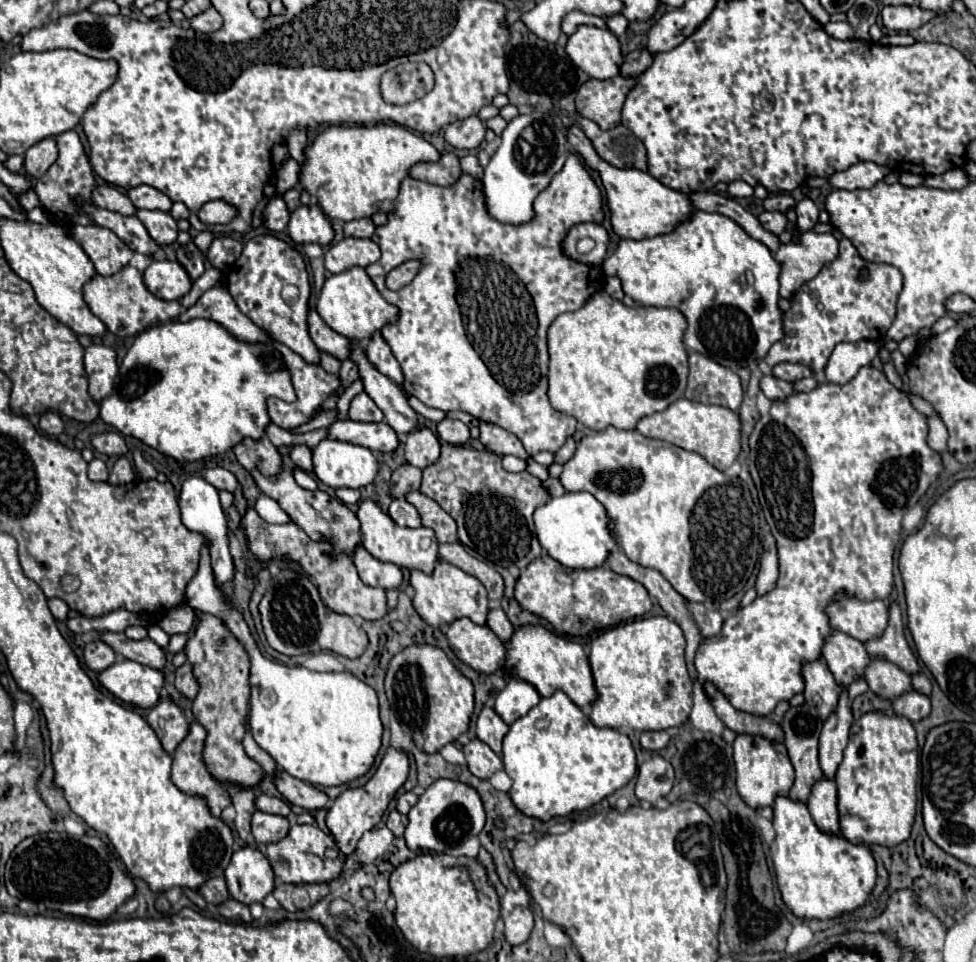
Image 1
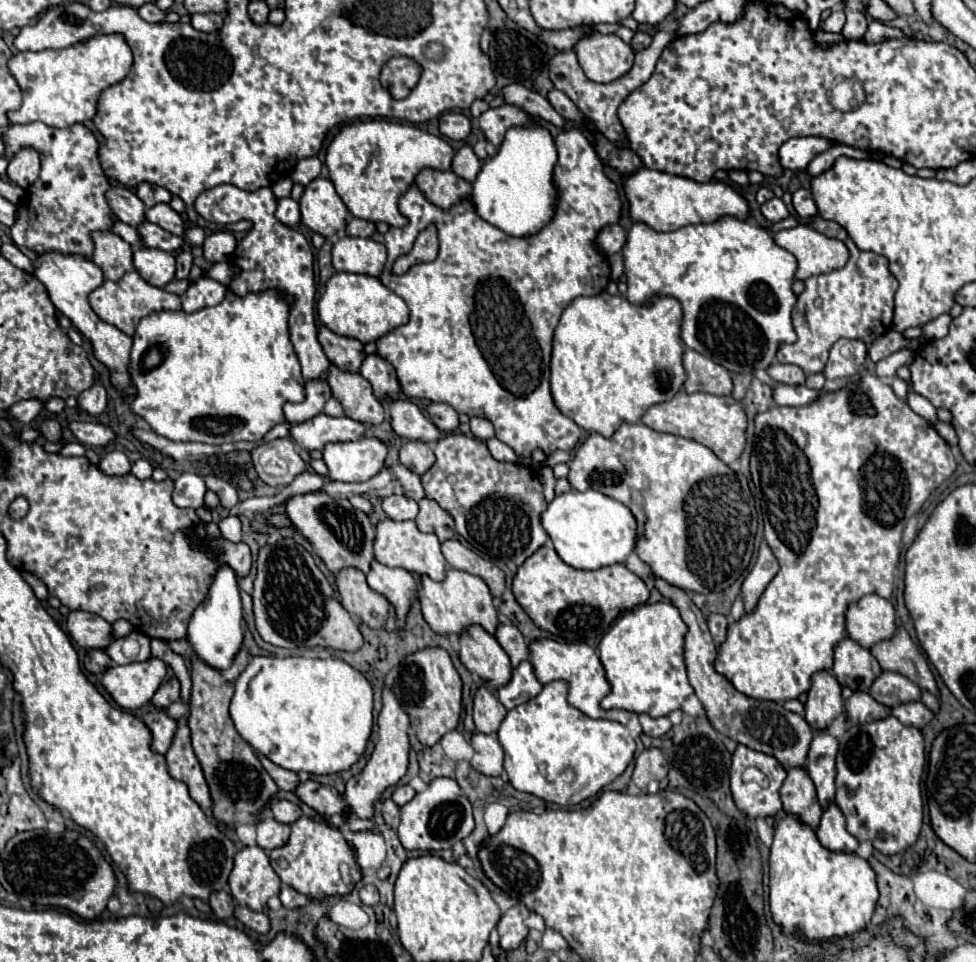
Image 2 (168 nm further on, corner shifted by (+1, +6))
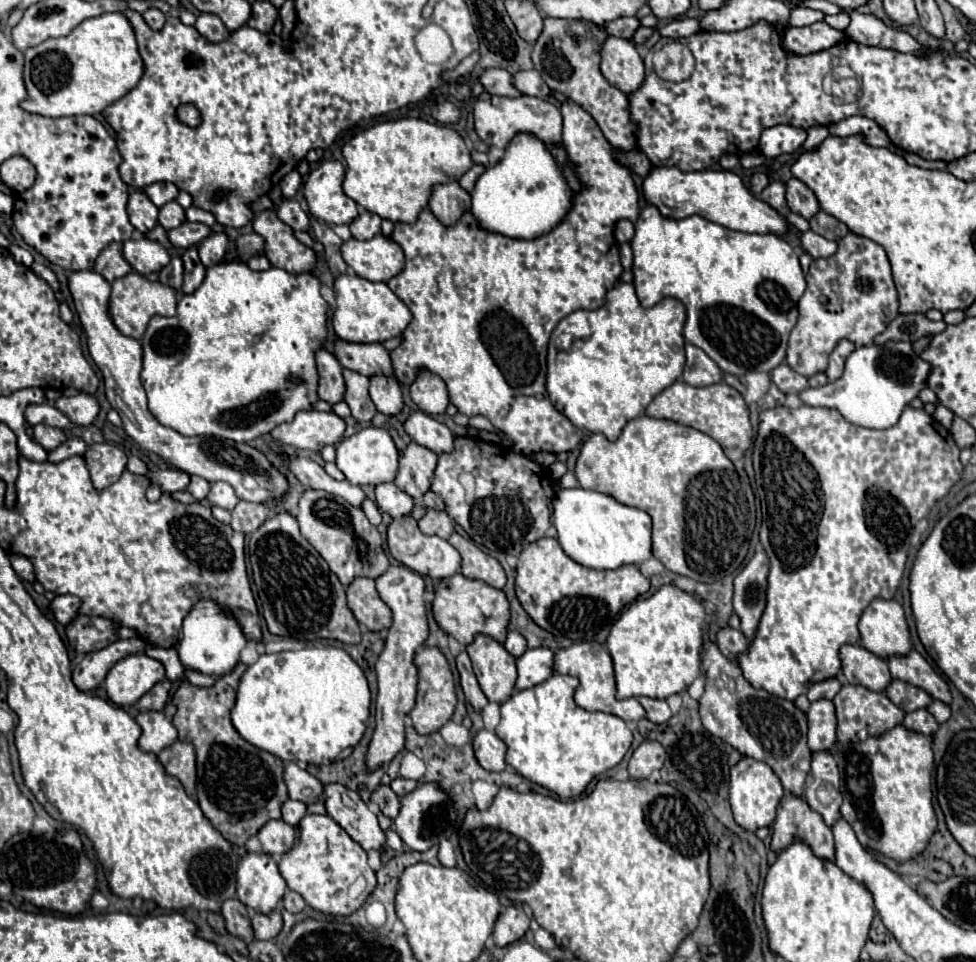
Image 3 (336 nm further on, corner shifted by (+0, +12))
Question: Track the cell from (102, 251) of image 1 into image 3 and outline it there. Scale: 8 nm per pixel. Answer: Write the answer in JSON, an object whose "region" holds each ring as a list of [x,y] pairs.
{"region":[[[112,242],[108,244],[100,256],[96,258],[94,270],[98,274],[102,274],[108,282],[114,282],[116,278],[128,274],[132,270],[132,266],[126,262],[126,258],[122,256],[122,244],[120,242]]]}

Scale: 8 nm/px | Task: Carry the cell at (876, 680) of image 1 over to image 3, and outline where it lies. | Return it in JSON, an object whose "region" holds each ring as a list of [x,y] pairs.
{"region":[[[894,678],[894,680],[888,684],[888,688],[886,688],[884,694],[886,694],[898,708],[902,708],[904,712],[910,712],[910,708],[926,708],[926,706],[932,702],[932,698],[930,698],[922,688],[916,688],[916,686],[908,684],[908,682],[904,682],[904,680],[898,680],[898,678]]]}

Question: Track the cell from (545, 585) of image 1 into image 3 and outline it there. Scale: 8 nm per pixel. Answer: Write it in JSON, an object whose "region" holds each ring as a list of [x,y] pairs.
{"region":[[[542,538],[536,540],[534,544],[528,544],[516,566],[516,596],[522,604],[522,608],[528,612],[528,616],[544,630],[548,630],[554,636],[564,636],[570,638],[572,642],[584,642],[584,640],[594,640],[594,642],[604,642],[608,638],[608,632],[612,624],[616,622],[616,616],[620,610],[634,602],[638,596],[646,594],[650,590],[650,580],[640,574],[640,570],[632,564],[620,566],[616,570],[594,570],[586,568],[572,558],[564,554],[560,548],[558,540],[554,538]]]}

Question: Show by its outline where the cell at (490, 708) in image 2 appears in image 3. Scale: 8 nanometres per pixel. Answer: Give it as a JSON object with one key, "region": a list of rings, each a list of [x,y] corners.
{"region":[[[466,652],[458,654],[456,656],[456,664],[458,664],[458,672],[460,672],[460,684],[462,684],[462,690],[464,690],[464,696],[466,700],[472,704],[472,708],[476,712],[482,712],[482,708],[490,702],[486,698],[486,694],[482,692],[474,672],[472,672],[472,666],[470,666],[470,658]]]}

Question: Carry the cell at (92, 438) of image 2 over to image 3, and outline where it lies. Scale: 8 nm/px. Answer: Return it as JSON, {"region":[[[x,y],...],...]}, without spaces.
{"region":[[[32,404],[32,406],[28,406],[26,420],[32,426],[36,426],[36,424],[42,422],[42,424],[50,424],[50,426],[56,426],[56,428],[62,428],[62,430],[78,428],[64,412],[60,412],[52,404]]]}

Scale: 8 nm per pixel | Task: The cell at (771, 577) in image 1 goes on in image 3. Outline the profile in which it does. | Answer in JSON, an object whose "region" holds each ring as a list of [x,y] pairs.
{"region":[[[756,550],[752,560],[734,578],[734,610],[740,616],[742,632],[750,640],[766,608],[766,578],[770,562],[764,550]]]}

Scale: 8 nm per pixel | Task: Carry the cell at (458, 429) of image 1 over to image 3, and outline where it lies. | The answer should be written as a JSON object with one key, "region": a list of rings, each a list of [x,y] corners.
{"region":[[[426,370],[420,372],[416,382],[410,386],[410,396],[426,414],[444,414],[450,404],[446,384]]]}

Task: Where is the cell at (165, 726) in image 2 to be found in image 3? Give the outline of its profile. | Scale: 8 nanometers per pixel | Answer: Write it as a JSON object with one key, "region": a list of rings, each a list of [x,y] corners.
{"region":[[[146,710],[136,716],[138,726],[142,728],[142,736],[138,740],[140,748],[144,752],[160,752],[168,748],[172,742],[176,742],[176,728],[174,724],[164,716],[164,712]]]}

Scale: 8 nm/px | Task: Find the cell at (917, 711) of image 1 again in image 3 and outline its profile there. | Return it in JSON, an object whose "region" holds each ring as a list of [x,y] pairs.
{"region":[[[920,708],[920,710],[914,710],[914,712],[908,712],[904,716],[904,722],[906,728],[914,728],[916,732],[922,732],[926,736],[934,734],[938,730],[938,722],[936,718],[926,710],[926,708]]]}

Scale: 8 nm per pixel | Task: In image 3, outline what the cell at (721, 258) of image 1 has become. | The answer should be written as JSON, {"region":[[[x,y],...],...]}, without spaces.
{"region":[[[646,206],[640,212],[638,220],[634,222],[634,228],[636,228],[636,234],[630,240],[630,246],[632,246],[632,252],[634,252],[634,266],[632,266],[634,280],[632,280],[632,284],[636,288],[636,296],[638,296],[640,304],[644,308],[650,308],[652,304],[656,304],[658,300],[662,300],[666,296],[678,298],[686,306],[686,312],[688,312],[688,322],[686,322],[686,334],[684,334],[684,338],[688,342],[692,342],[694,346],[702,348],[722,368],[722,372],[730,372],[734,376],[744,376],[750,370],[770,372],[772,368],[776,368],[778,364],[782,364],[782,360],[786,358],[786,344],[788,344],[790,330],[798,322],[798,298],[806,290],[806,280],[804,280],[804,272],[800,268],[800,262],[798,262],[798,254],[794,252],[794,248],[788,242],[784,242],[780,236],[770,234],[770,232],[768,234],[734,232],[734,230],[728,230],[728,228],[724,228],[724,226],[720,226],[716,222],[710,222],[710,220],[706,220],[702,216],[690,216],[690,218],[682,218],[682,220],[670,220],[670,218],[660,216],[660,212],[654,206]]]}

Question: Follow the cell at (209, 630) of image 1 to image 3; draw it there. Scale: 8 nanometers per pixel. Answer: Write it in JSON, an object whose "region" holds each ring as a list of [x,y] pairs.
{"region":[[[238,662],[230,674],[218,676],[210,688],[182,682],[172,696],[172,702],[178,708],[172,718],[172,724],[178,730],[178,740],[192,742],[196,748],[198,804],[212,826],[236,846],[244,846],[244,842],[268,820],[278,820],[280,808],[288,798],[282,780],[282,760],[246,742],[230,720],[230,708],[234,706],[238,680],[244,670],[246,664]]]}

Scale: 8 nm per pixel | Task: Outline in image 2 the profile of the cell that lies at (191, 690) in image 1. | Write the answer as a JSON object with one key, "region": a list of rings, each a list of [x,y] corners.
{"region":[[[171,678],[169,682],[161,684],[161,688],[157,690],[157,694],[151,698],[151,704],[155,708],[165,710],[175,700],[179,700],[179,680],[177,678]]]}

